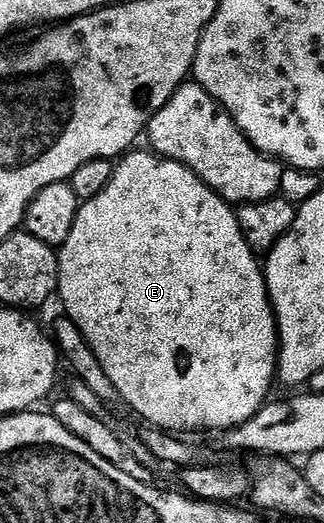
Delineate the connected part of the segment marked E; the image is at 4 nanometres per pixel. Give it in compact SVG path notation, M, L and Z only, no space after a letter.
M131 150L121 157L114 164L114 173L112 178L104 186L104 190L100 190L100 194L96 194L96 198L85 201L79 207L76 214L76 222L72 222L72 234L68 234L68 238L62 243L62 247L57 249L58 254L58 290L57 299L62 299L62 304L66 307L65 315L70 318L71 322L79 328L80 334L90 347L91 354L94 355L100 366L103 367L104 373L111 380L113 386L118 391L118 399L122 404L126 403L136 415L142 420L147 420L147 425L155 428L161 428L171 434L190 434L193 428L218 428L217 430L233 430L240 424L247 424L252 417L261 409L263 404L267 403L270 392L270 383L275 383L276 369L278 367L278 321L274 318L274 308L270 305L270 297L266 290L266 273L263 265L260 263L259 257L248 246L248 242L244 238L244 234L240 234L240 226L238 225L237 211L226 201L218 197L206 183L192 170L185 168L180 162L175 160L165 160L163 156L159 156L153 150L145 150L146 152L138 152L139 150Z

